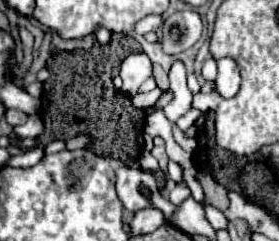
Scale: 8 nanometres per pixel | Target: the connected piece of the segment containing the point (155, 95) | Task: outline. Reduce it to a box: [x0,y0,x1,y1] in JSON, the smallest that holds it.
[131,87,162,109]

